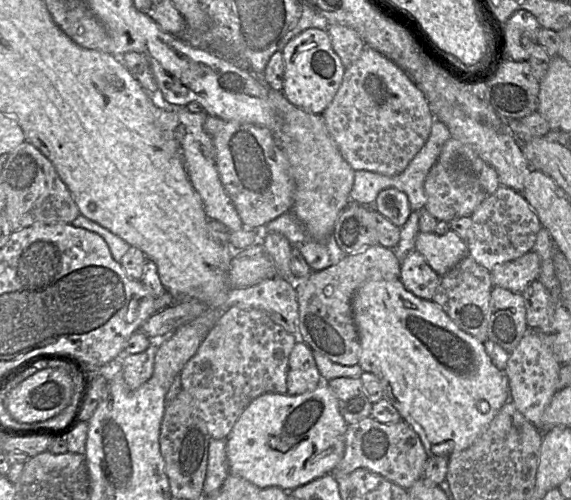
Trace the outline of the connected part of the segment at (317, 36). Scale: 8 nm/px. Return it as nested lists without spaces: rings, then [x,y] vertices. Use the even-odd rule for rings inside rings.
[[[308,28],[294,36],[282,50],[284,60],[283,94],[294,106],[307,113],[322,115],[334,99],[345,67],[333,50],[326,29]]]

